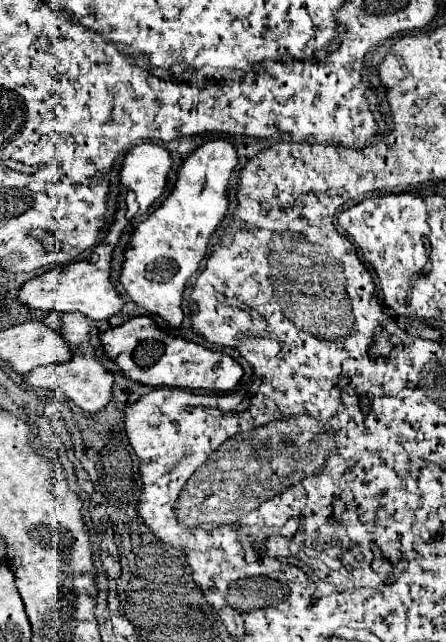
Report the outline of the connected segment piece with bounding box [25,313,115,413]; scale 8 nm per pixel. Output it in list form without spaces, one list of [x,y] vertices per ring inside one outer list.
[[[61,313],[61,321],[63,321],[67,343],[71,345],[71,351],[73,351],[73,359],[67,363],[53,363],[47,367],[37,367],[25,377],[25,381],[33,387],[55,389],[55,391],[67,395],[69,399],[73,399],[83,411],[95,413],[111,401],[113,383],[115,383],[113,373],[109,369],[105,369],[95,357],[95,347],[89,341],[93,321],[89,317],[83,317],[83,313],[65,313],[65,315]]]

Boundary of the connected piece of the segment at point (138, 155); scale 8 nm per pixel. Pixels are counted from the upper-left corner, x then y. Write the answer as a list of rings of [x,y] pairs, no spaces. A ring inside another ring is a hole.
[[[155,143],[135,145],[123,159],[121,183],[135,193],[141,211],[147,211],[165,191],[173,159],[167,147]]]

